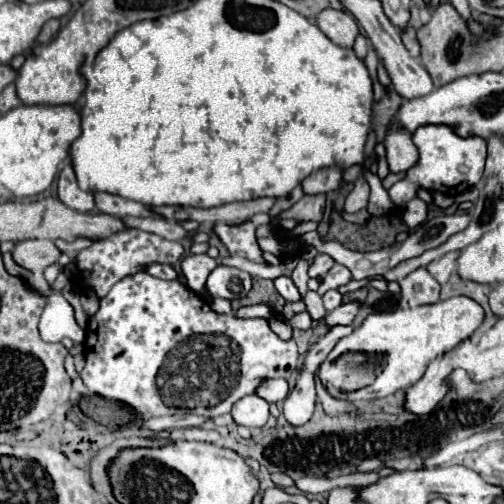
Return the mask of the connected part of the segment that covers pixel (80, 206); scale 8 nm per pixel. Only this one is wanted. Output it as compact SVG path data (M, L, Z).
M70 165L60 171L58 177L58 197L64 205L74 211L94 211L94 195L90 191L82 191L76 183L76 175Z

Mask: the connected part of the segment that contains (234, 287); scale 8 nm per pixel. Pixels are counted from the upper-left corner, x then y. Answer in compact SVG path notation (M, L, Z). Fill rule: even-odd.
M218 265L208 281L206 287L212 297L222 297L222 299L242 299L252 287L252 277L236 267L230 265Z

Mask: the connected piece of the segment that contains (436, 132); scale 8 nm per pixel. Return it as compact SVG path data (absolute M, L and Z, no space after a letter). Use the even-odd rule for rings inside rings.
M428 125L428 127L418 127L414 131L414 145L420 151L420 159L418 165L412 167L406 173L404 181L394 183L388 193L390 199L396 205L404 205L408 201L408 185L418 189L428 189L428 191L440 191L440 193L460 193L466 191L468 187L474 187L482 175L484 175L484 163L486 163L486 141L476 137L476 135L468 135L468 137L460 137L456 135L454 127L448 125Z

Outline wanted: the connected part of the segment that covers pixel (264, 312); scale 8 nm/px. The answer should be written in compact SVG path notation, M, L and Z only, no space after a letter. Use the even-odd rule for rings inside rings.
M256 303L256 305L240 307L234 315L238 315L238 317L264 317L264 319L272 319L274 311L272 311L272 307L268 307L268 303Z

